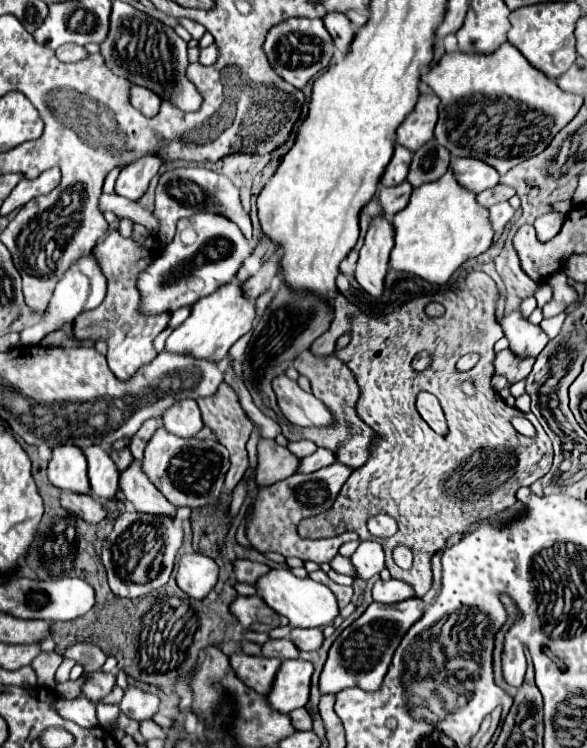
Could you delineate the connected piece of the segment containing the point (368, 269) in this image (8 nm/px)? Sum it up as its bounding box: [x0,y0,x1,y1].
[356,217,394,297]

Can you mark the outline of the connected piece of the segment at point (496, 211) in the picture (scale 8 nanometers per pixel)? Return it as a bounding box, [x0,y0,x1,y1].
[490,203,514,243]

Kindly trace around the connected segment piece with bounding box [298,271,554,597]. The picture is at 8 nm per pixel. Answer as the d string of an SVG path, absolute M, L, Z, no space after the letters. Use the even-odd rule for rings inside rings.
M472 271L462 289L408 301L398 311L378 319L370 319L358 311L356 305L338 295L330 329L310 347L316 355L336 353L338 359L352 369L362 391L358 415L378 433L378 441L366 465L354 469L332 509L304 519L298 533L306 539L324 539L342 535L344 531L356 531L364 541L374 539L366 527L370 517L378 513L392 515L398 521L398 533L382 539L386 567L394 579L410 583L418 597L432 587L434 553L438 553L454 533L466 533L472 523L504 513L518 501L514 493L520 487L530 487L552 467L552 441L536 415L530 413L528 417L536 427L536 437L520 435L510 419L524 413L510 407L490 385L494 375L494 343L504 335L496 319L498 297L500 293L494 279L480 271ZM430 301L442 303L446 313L436 319L428 317L424 307ZM346 315L354 317L346 321ZM346 331L352 335L350 343L344 349L334 349L336 341ZM478 331L482 339L476 341L472 335ZM420 351L428 351L432 357L430 367L424 371L412 367L412 359ZM472 351L480 355L480 361L474 369L460 373L456 361ZM466 381L474 383L476 395L466 395L460 389ZM420 391L434 393L440 399L450 429L448 435L434 433L420 417L416 409ZM398 545L406 545L414 553L414 565L408 571L400 569L392 559L392 551Z

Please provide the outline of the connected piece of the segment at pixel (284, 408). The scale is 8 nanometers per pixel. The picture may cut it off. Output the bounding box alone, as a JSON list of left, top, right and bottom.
[272,375,334,427]

